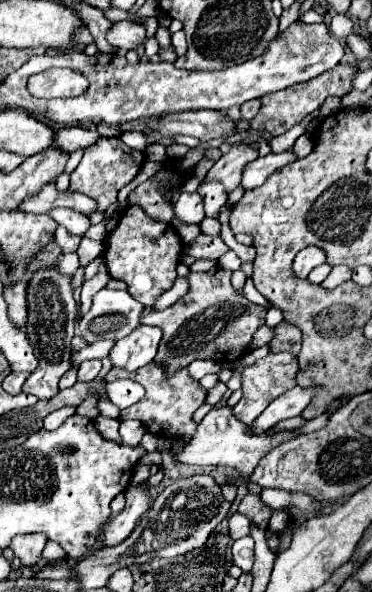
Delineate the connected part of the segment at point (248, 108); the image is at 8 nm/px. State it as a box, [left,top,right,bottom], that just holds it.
[240,100,260,120]

